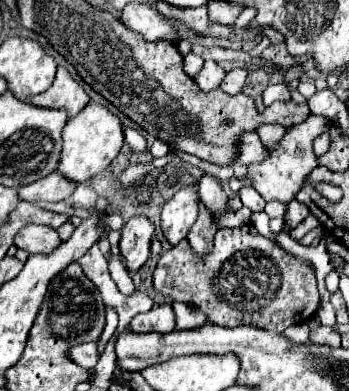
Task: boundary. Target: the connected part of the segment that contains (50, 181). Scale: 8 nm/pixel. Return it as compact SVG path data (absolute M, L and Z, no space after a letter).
M53 171L49 177L43 177L35 183L21 187L19 193L23 201L37 203L37 201L63 201L71 197L75 189L77 189L75 181L69 181L67 177L61 177L61 173Z

